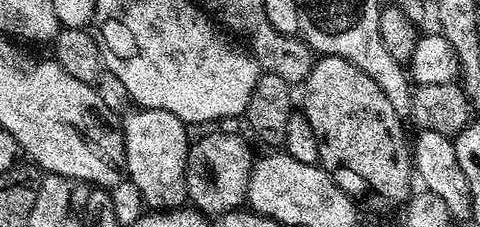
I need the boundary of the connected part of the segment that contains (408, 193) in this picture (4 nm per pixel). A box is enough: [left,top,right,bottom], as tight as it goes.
[302,56,414,209]

